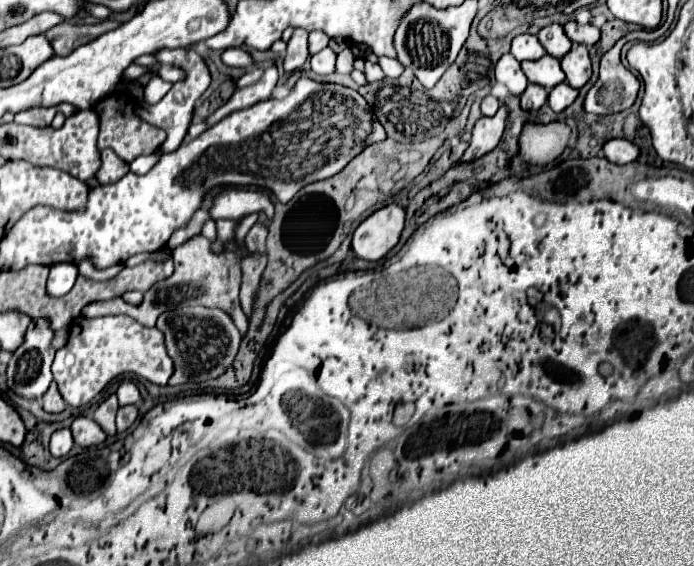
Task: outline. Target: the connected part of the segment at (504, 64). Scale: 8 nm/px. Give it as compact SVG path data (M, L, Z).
M507 52L503 54L497 64L495 64L495 78L499 84L507 86L511 94L515 96L521 96L523 90L527 88L527 78L523 76L523 70L519 68L519 62Z

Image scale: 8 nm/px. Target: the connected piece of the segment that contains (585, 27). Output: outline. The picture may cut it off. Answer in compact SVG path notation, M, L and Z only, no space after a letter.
M567 22L565 24L565 34L577 42L577 44L587 44L593 46L599 40L599 28L591 26L591 24L577 24L577 22Z

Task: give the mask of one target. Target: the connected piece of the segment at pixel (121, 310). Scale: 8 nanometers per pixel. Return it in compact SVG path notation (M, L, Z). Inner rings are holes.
M197 234L193 238L189 238L185 244L177 246L173 250L175 254L175 272L165 278L165 280L159 280L155 282L145 294L143 294L143 302L141 306L131 306L127 304L125 300L109 300L109 302L95 302L95 304L89 304L83 308L83 316L101 316L101 314L131 314L135 316L135 320L139 320L143 326L155 326L155 320L159 318L159 314L163 314L165 310L171 310L167 304L185 304L185 306L209 306L209 308L223 308L233 320L235 320L235 326L239 328L241 334L247 332L247 316L243 314L241 310L241 304L239 304L239 284L241 284L241 274L239 274L239 264L235 262L233 258L233 252L225 252L223 256L211 256L211 248L207 248L209 240L203 236L203 234ZM156 294L167 294L167 304L163 304L165 300L155 300Z

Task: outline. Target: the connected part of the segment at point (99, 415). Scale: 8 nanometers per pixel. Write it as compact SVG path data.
M109 394L93 412L93 418L95 422L109 434L113 436L115 434L115 414L117 414L117 396L115 394Z

